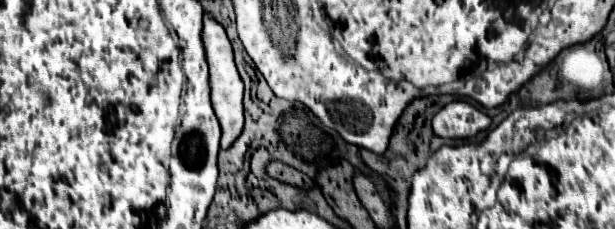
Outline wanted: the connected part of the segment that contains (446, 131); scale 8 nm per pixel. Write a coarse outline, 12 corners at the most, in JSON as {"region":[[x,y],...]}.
{"region":[[456,100],[434,118],[440,138],[470,138],[490,126],[490,116]]}

